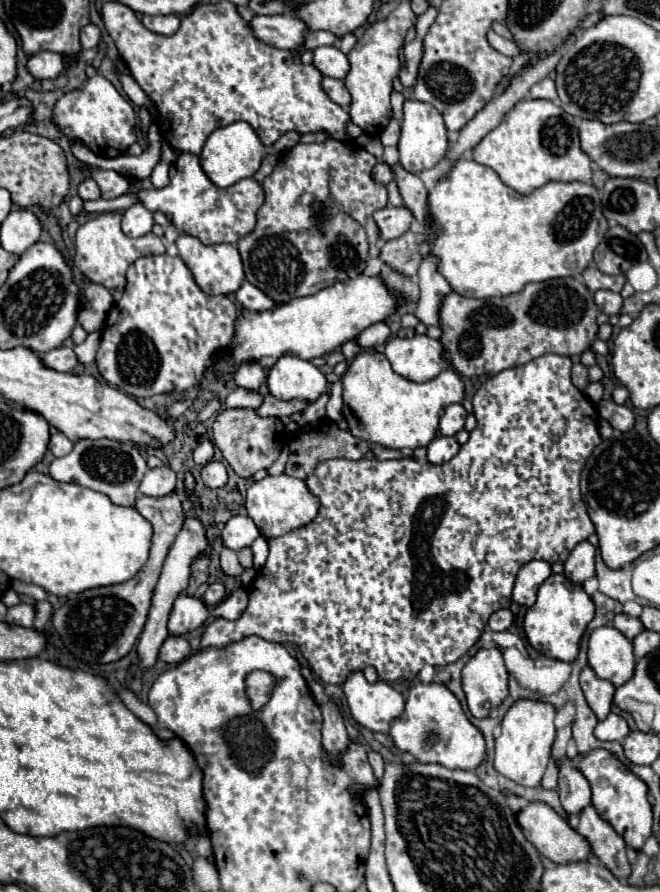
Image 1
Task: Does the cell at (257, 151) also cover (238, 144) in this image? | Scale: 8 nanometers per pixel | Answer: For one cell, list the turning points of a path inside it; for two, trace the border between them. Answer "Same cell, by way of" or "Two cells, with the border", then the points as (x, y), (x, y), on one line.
Same cell, by way of (249, 141)

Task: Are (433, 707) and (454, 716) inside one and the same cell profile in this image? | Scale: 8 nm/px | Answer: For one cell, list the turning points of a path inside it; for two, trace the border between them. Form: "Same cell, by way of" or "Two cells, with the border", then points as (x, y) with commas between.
Same cell, by way of (444, 714)

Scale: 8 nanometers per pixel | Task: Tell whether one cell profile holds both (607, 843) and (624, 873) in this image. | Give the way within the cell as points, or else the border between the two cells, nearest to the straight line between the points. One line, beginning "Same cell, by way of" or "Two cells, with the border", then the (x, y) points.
Same cell, by way of (622, 872)

